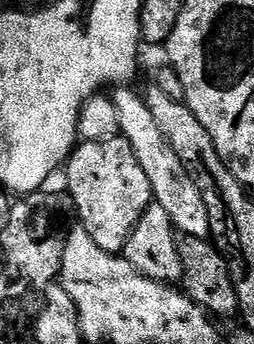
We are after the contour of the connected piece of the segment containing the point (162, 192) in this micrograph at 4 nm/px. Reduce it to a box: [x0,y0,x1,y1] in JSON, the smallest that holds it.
[111,88,212,238]

